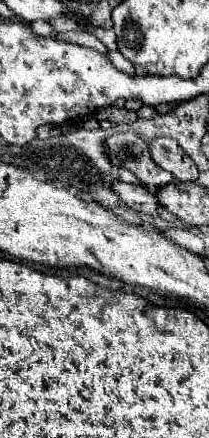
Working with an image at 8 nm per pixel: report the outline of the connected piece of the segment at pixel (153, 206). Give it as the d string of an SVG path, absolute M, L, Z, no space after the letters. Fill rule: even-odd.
M115 179L115 181L111 183L111 189L113 189L113 193L117 193L119 199L121 199L125 205L129 205L131 209L157 215L157 209L159 209L157 195L155 195L153 191L149 191L147 187L129 185L129 183L123 183L123 181Z

